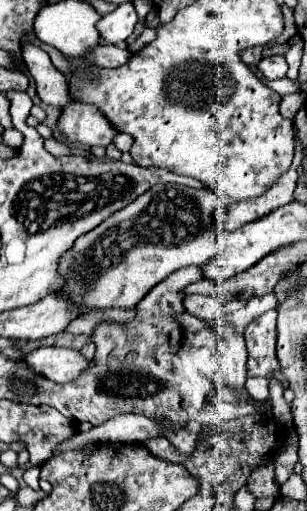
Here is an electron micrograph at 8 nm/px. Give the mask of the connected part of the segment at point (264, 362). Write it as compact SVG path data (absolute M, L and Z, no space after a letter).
M270 309L256 317L244 331L248 345L248 377L274 377L284 389L289 382L282 377L280 363L276 359L276 309Z

